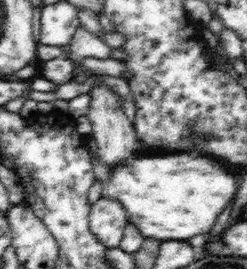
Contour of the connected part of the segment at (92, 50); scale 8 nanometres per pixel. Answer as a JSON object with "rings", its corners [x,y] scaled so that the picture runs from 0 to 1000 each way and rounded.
{"rings":[[[336,93],[312,100],[287,160],[279,160],[271,212],[308,242],[324,238],[344,216],[433,219],[453,216],[449,171],[417,156],[401,138],[385,138]]]}

